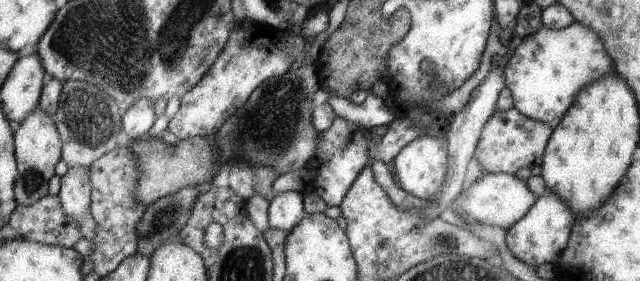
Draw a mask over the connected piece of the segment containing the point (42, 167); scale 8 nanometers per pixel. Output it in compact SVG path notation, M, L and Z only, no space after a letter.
M37 109L29 113L18 125L16 133L17 160L19 177L17 181L17 200L20 205L36 204L49 195L49 181L54 177L54 167L60 161L60 147L63 147L61 134L54 127L54 120Z

